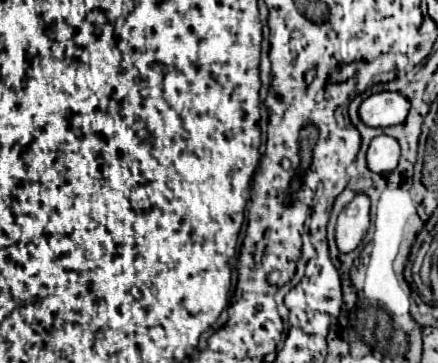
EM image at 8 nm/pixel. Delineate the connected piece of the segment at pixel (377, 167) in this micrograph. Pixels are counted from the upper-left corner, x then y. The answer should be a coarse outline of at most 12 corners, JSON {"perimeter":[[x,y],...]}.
{"perimeter":[[379,135],[367,149],[367,167],[375,173],[393,171],[399,145]]}

